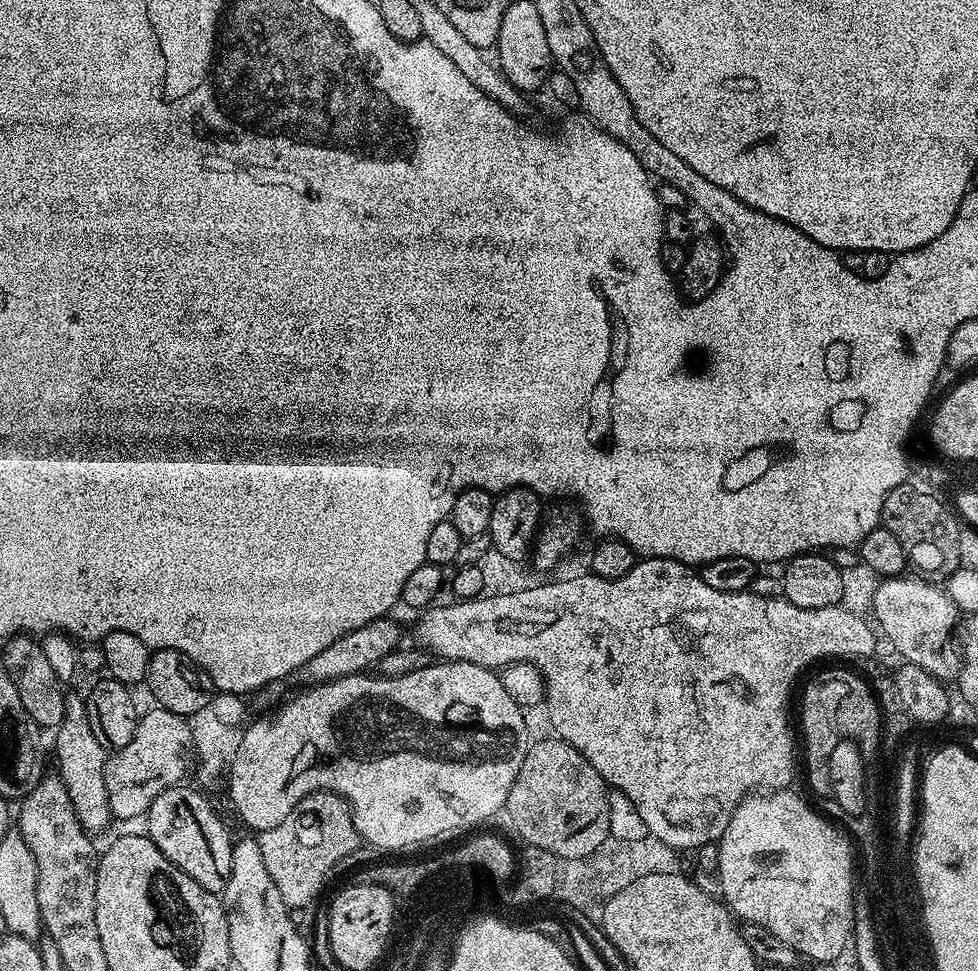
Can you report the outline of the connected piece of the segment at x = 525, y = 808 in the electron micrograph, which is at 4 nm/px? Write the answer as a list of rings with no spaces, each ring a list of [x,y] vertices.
[[[540,740],[529,747],[518,778],[510,786],[506,813],[525,845],[533,844],[562,858],[585,858],[609,839],[610,791],[602,774],[565,740]]]

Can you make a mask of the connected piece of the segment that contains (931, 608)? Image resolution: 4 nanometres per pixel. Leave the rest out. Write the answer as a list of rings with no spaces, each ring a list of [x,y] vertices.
[[[901,574],[879,581],[873,595],[871,615],[876,615],[875,623],[880,623],[879,631],[904,655],[907,663],[922,670],[936,674],[944,664],[944,647],[948,644],[948,635],[956,624],[958,609],[943,587],[935,588],[935,583],[924,578],[907,580]]]

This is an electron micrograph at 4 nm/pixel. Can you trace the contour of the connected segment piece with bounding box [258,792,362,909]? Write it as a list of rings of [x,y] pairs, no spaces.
[[[311,792],[294,806],[286,822],[259,833],[258,839],[262,862],[266,862],[266,870],[270,870],[270,878],[274,878],[274,886],[289,909],[312,904],[332,867],[362,844],[347,802],[333,792]]]

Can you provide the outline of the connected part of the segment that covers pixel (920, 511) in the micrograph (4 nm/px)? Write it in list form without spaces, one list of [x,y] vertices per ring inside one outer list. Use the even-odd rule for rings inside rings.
[[[905,482],[886,494],[886,502],[882,502],[880,515],[881,525],[890,530],[890,534],[898,538],[902,550],[906,550],[909,565],[913,569],[916,567],[920,571],[917,573],[928,578],[947,578],[961,567],[959,532],[962,524],[953,509],[949,505],[948,509],[940,499],[939,495],[922,494],[912,482]]]

